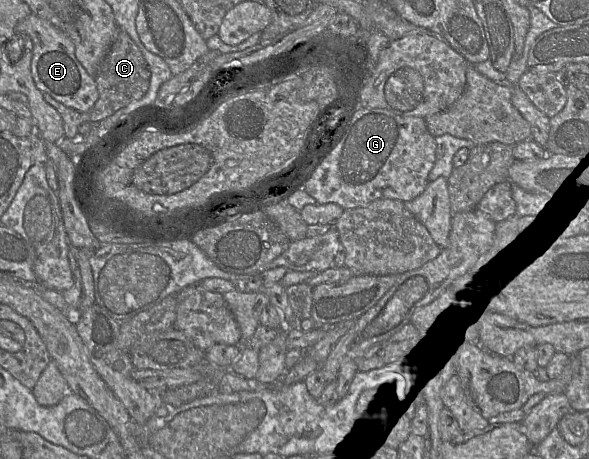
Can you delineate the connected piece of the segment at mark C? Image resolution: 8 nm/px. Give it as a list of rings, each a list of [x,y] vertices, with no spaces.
[[[118,27],[116,38],[95,77],[99,98],[90,111],[81,112],[66,107],[45,92],[43,92],[43,98],[61,115],[65,137],[73,139],[78,133],[81,124],[85,122],[101,122],[131,102],[140,100],[149,89],[150,78],[150,68],[142,52],[131,37],[123,29]]]

